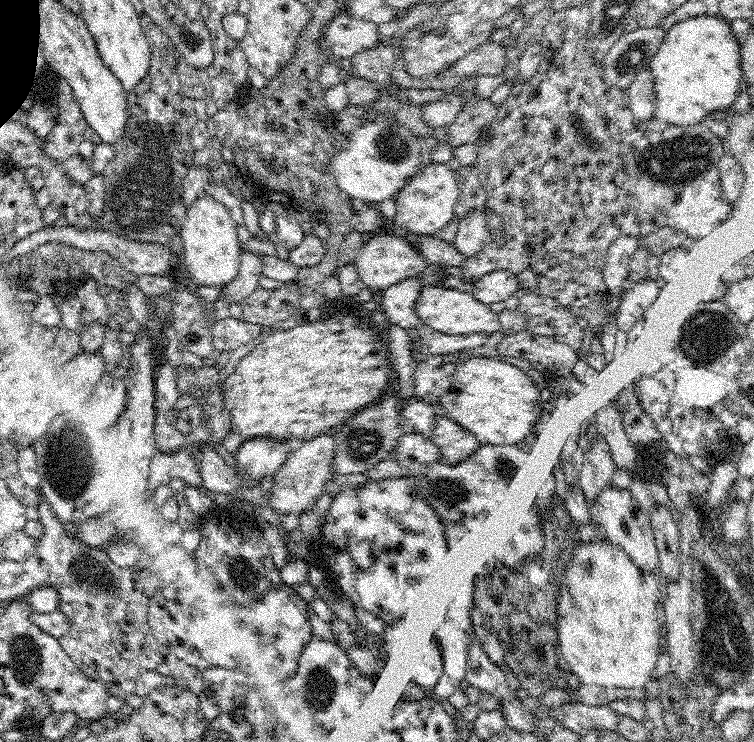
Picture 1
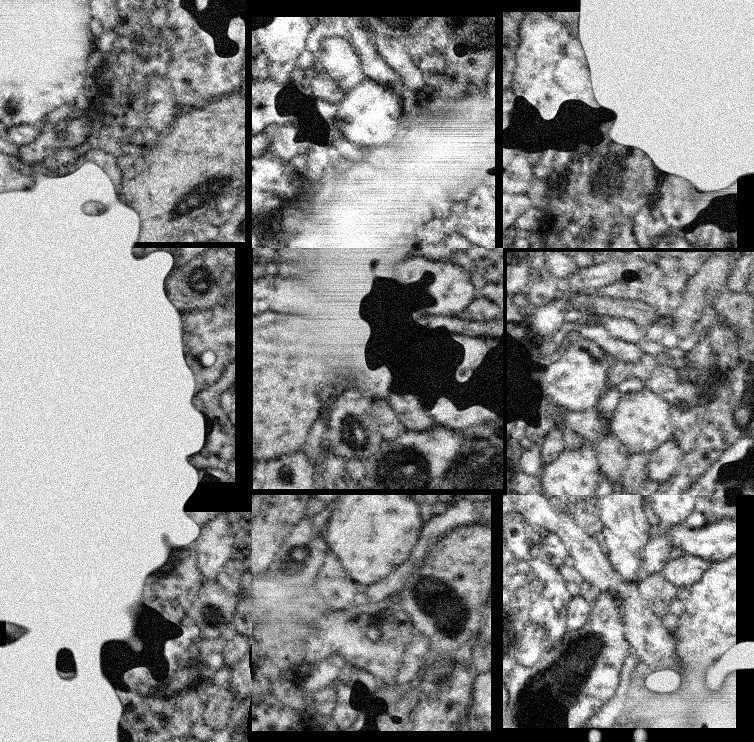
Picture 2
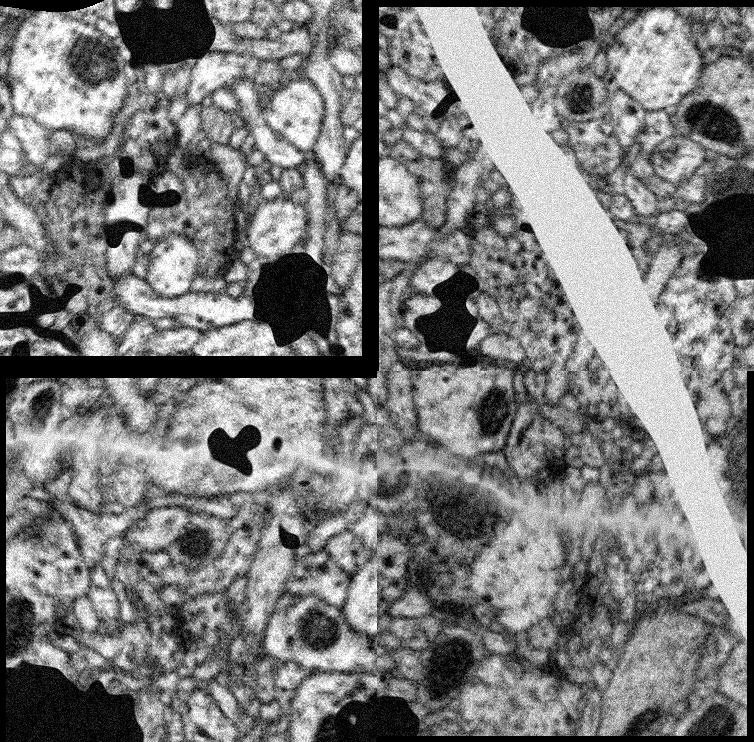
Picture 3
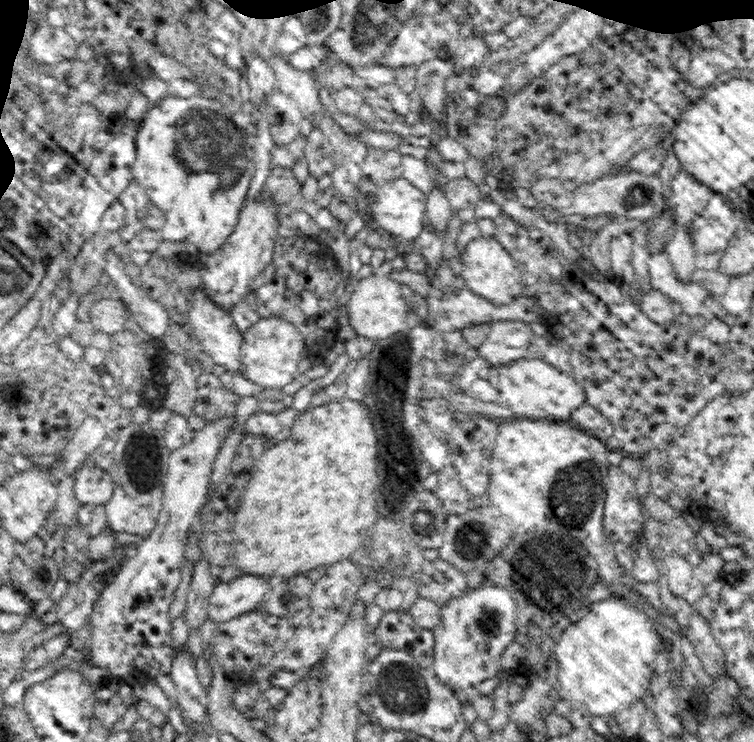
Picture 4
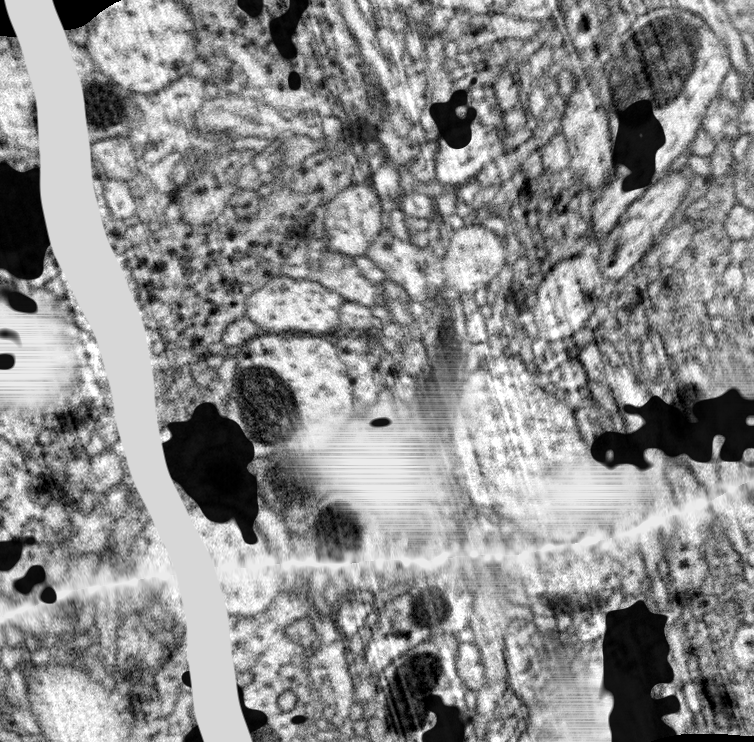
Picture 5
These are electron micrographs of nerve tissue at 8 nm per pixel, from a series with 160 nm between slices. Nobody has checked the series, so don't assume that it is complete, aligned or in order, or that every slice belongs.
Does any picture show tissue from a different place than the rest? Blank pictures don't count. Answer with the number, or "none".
none

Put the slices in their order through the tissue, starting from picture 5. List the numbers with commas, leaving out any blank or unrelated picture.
5, 4, 3, 2, 1

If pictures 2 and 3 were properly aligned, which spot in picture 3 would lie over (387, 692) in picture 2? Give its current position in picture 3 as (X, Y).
(686, 201)

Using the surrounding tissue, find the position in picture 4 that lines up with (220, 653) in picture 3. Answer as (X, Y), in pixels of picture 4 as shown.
(302, 705)

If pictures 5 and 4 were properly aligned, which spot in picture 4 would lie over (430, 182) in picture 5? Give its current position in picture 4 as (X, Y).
(421, 240)

